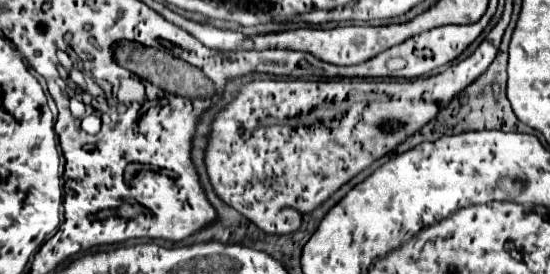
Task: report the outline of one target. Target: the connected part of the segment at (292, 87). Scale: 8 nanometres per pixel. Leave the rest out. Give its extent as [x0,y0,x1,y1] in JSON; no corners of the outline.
[205,21,509,233]

